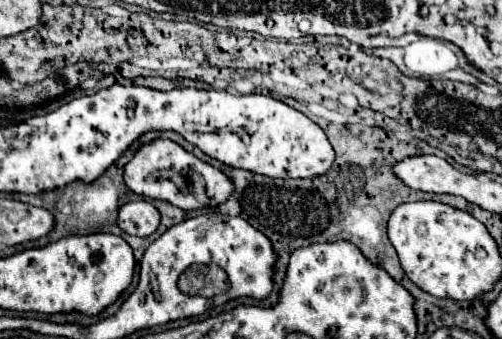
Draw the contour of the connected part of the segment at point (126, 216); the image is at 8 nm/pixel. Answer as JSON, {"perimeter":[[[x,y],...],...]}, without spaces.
{"perimeter":[[[131,201],[127,205],[123,205],[119,209],[119,227],[129,233],[129,235],[137,235],[137,237],[145,237],[151,235],[161,221],[161,213],[157,211],[157,207],[151,201]]]}

